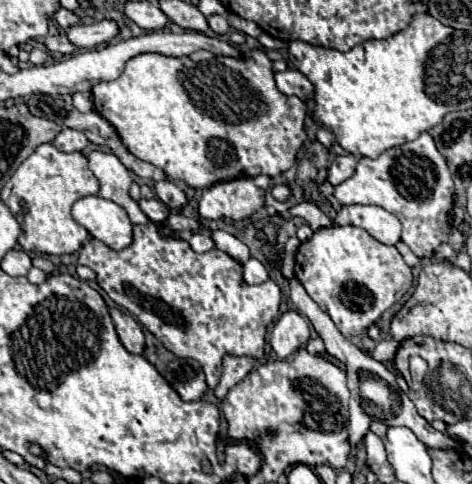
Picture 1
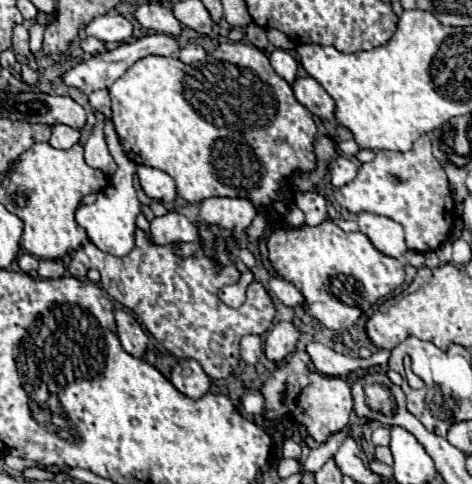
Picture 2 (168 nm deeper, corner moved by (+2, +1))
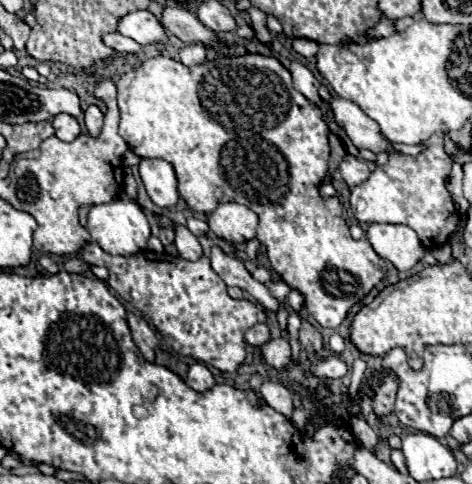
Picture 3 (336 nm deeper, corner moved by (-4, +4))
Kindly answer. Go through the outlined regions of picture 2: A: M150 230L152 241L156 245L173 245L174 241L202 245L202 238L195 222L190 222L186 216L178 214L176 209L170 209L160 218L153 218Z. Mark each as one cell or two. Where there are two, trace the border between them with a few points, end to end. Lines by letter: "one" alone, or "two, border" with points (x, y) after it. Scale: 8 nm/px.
A: one

